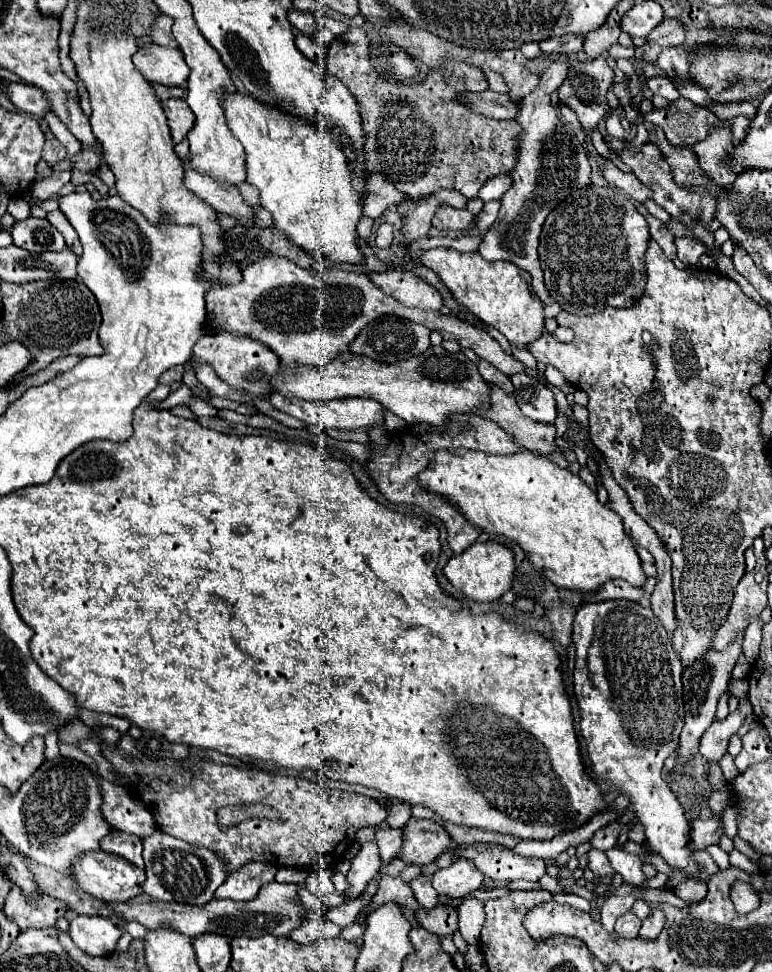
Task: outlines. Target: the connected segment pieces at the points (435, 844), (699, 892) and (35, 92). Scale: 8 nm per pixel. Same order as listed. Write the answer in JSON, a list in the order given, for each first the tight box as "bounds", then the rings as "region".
[{"bounds":[398,819,452,865],"region":[[[414,819],[404,825],[404,843],[398,853],[398,859],[412,865],[428,865],[436,857],[444,853],[444,849],[452,843],[448,833],[434,821]]]},{"bounds":[674,879,706,903],"region":[[[684,879],[676,889],[674,893],[684,899],[686,903],[700,903],[704,897],[706,897],[706,881],[700,881],[700,879]]]},{"bounds":[8,83,50,119],"region":[[[8,83],[8,93],[12,103],[24,113],[30,113],[40,119],[50,113],[50,103],[46,101],[44,91],[38,87],[32,87],[28,83]]]}]

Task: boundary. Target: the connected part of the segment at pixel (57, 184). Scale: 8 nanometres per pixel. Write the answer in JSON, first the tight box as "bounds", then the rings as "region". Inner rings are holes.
{"bounds":[32,171,71,201],"region":[[[71,171],[53,172],[50,176],[34,185],[32,197],[42,201],[58,198],[60,189],[70,182]]]}

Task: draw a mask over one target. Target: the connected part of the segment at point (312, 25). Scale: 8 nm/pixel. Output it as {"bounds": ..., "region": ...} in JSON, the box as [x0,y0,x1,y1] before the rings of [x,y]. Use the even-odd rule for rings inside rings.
{"bounds":[288,9,318,37],"region":[[[288,9],[288,21],[290,21],[292,27],[300,29],[304,35],[310,35],[310,37],[312,37],[314,29],[318,27],[312,13],[302,13],[302,11],[296,11],[296,9]]]}

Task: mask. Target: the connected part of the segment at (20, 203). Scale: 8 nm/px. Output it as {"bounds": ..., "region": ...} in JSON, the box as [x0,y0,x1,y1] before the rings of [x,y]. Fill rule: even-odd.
{"bounds":[8,197,30,221],"region":[[[12,197],[10,205],[8,205],[8,213],[12,213],[18,221],[22,221],[22,219],[30,217],[30,205],[20,197]]]}

